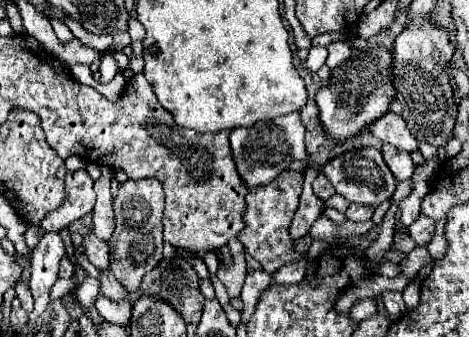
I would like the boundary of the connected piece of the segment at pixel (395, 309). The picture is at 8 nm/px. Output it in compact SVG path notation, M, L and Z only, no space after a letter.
M394 290L385 291L381 294L381 299L386 310L388 310L390 318L396 318L396 316L400 316L400 314L406 312L402 292Z

